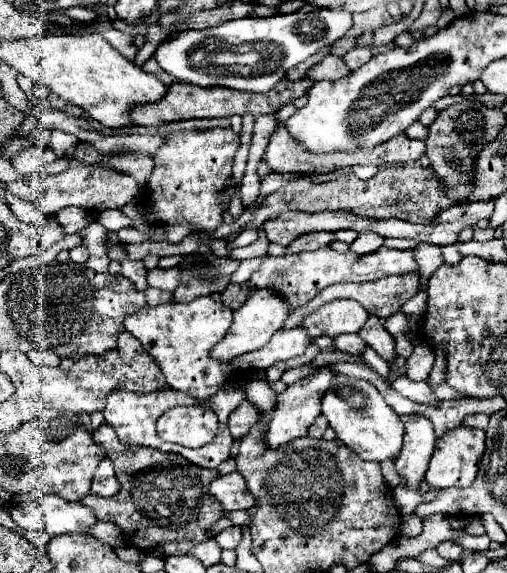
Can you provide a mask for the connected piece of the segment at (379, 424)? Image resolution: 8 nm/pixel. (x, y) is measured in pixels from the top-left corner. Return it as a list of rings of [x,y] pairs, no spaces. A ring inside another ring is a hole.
[[[337,376],[333,388],[327,390],[323,398],[321,412],[337,432],[337,438],[363,460],[383,462],[385,458],[393,460],[399,456],[405,428],[401,424],[401,418],[387,406],[379,390],[371,382],[351,376]]]

